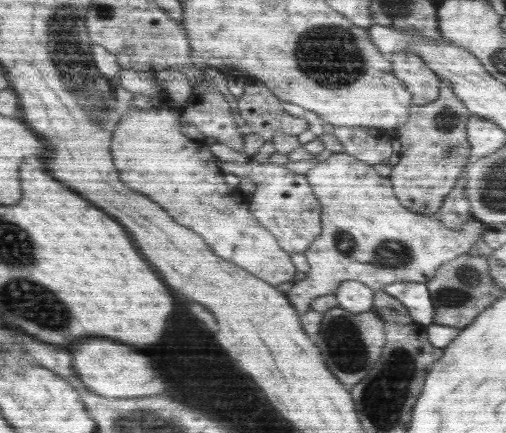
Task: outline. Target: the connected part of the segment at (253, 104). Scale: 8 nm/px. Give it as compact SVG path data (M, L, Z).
M257 83L245 87L244 94L236 98L240 118L253 134L269 136L276 132L297 137L309 128L307 120L292 116L282 109L280 101L265 85Z

